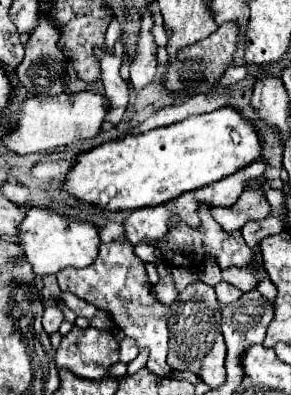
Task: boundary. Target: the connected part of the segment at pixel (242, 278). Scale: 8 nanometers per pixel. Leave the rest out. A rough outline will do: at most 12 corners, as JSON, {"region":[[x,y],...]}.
{"region":[[254,267],[226,269],[222,279],[238,289],[256,287]]}

